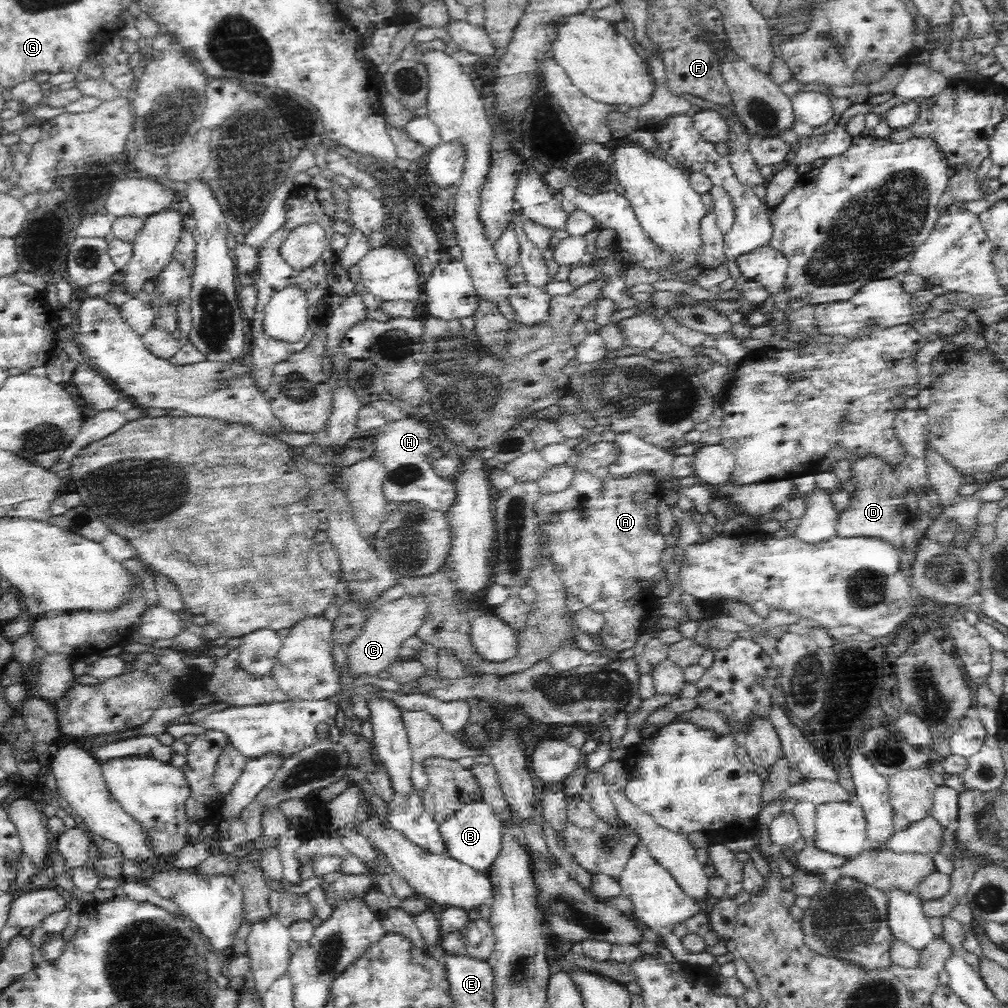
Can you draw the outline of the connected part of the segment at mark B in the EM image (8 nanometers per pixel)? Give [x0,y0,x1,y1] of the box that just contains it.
[440,798,502,873]

